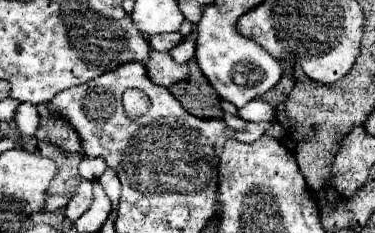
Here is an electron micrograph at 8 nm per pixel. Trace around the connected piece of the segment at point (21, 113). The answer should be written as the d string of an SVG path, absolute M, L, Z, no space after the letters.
M20 104L20 108L16 110L16 124L18 124L18 132L22 138L34 138L38 124L40 124L40 116L36 112L34 104Z

